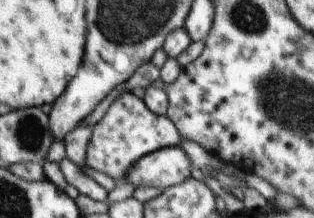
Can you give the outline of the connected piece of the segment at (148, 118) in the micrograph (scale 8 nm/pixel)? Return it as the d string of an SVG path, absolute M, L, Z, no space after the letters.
M132 92L119 95L110 105L106 114L94 124L94 131L86 150L84 165L106 173L115 182L123 183L128 170L148 153L164 149L168 145L178 145L176 123L167 115L156 115L151 108Z

